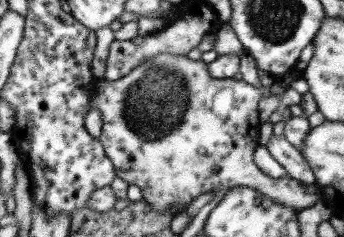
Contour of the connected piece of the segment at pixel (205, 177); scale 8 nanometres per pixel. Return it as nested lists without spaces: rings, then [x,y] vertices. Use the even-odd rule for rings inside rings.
[[[158,53],[149,63],[142,61],[140,67],[137,66],[121,79],[100,80],[91,96],[90,107],[100,111],[102,130],[98,139],[114,165],[116,176],[129,185],[138,185],[142,189],[143,199],[151,204],[153,211],[171,211],[175,216],[185,211],[201,193],[237,186],[256,189],[285,207],[303,210],[321,199],[316,185],[307,185],[289,176],[277,179],[269,177],[254,162],[256,147],[260,145],[259,130],[262,124],[257,105],[262,97],[274,94],[273,87],[290,87],[294,80],[292,77],[292,74],[286,73],[275,79],[271,87],[253,87],[242,79],[211,77],[208,63],[202,59]]]

